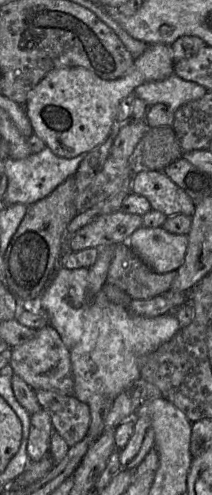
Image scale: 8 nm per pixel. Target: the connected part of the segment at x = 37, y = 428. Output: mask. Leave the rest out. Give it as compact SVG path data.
M45 410L31 414L27 453L31 461L39 461L50 452L51 435L54 428Z

